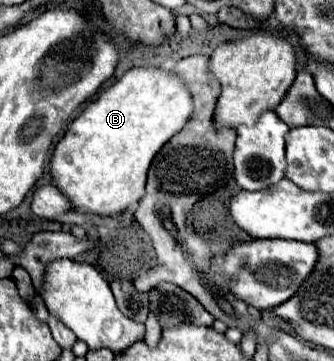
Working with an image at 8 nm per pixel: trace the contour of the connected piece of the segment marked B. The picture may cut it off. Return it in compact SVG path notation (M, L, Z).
M132 67L112 87L104 89L92 103L88 103L88 107L70 123L66 135L58 141L50 161L50 173L58 189L64 191L74 209L86 209L88 213L110 217L126 211L142 199L146 173L154 155L170 137L182 131L190 121L192 109L194 99L190 89L182 79L178 79L178 75L160 67Z

